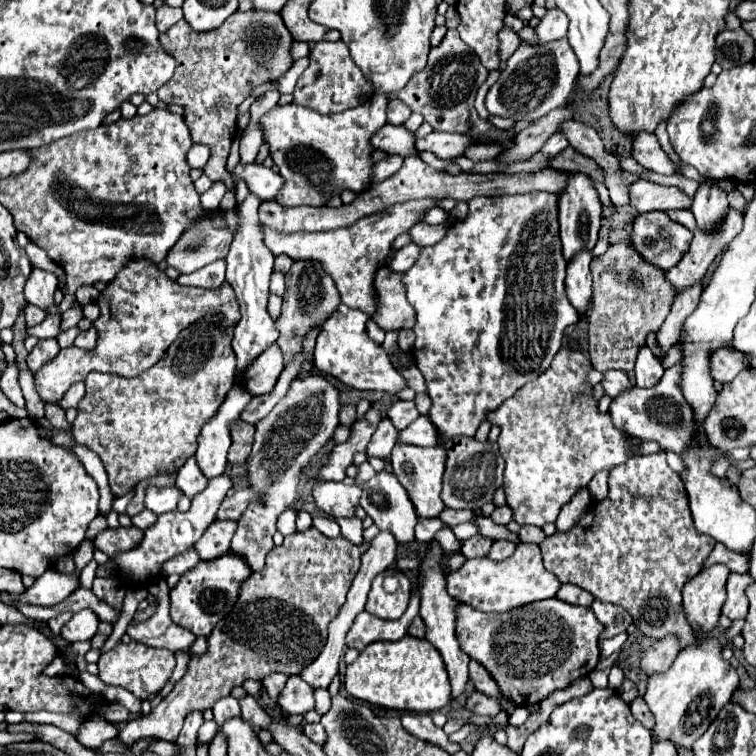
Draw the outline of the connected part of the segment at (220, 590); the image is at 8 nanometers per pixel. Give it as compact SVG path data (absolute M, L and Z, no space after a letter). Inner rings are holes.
M226 554L214 562L200 562L196 568L188 570L180 582L170 590L170 616L172 620L190 630L194 636L206 636L222 620L238 600L238 588L248 578L252 570L242 562L240 556Z

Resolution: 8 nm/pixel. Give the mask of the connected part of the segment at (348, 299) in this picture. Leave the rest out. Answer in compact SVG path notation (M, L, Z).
M410 200L404 204L394 204L388 210L382 210L378 214L360 218L356 224L338 228L338 230L324 230L324 232L294 232L294 234L278 234L278 230L270 230L268 226L262 226L264 230L264 242L266 248L280 256L286 254L292 260L316 260L322 264L322 268L334 278L336 288L340 290L342 302L350 308L364 310L366 314L374 314L378 300L374 298L374 274L378 270L378 264L388 260L392 254L390 244L392 240L408 232L410 226L422 220L422 214L434 206L434 200Z

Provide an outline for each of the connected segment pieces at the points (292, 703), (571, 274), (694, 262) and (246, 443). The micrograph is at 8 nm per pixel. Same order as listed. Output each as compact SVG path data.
M290 676L284 690L278 696L278 706L286 714L306 714L314 710L312 688L300 676Z
M580 252L570 264L566 274L566 294L570 304L578 310L580 320L586 320L588 302L592 296L592 274L590 274L590 252Z
M728 208L726 222L722 224L722 230L718 230L718 234L702 234L702 230L696 228L690 250L672 270L666 272L666 280L678 290L702 280L708 266L716 260L716 256L728 246L728 242L734 236L740 234L742 216L744 216L742 210Z
M244 420L234 422L234 426L230 426L230 438L232 438L232 446L228 452L228 462L230 464L246 462L254 442L254 426Z

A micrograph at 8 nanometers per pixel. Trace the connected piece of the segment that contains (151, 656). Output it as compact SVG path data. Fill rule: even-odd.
M130 642L130 644L118 644L112 650L104 652L98 660L98 678L106 686L120 686L132 692L134 696L146 700L152 694L160 692L166 682L170 680L170 674L174 672L174 652L170 650L154 650L150 646L142 646L140 642Z

